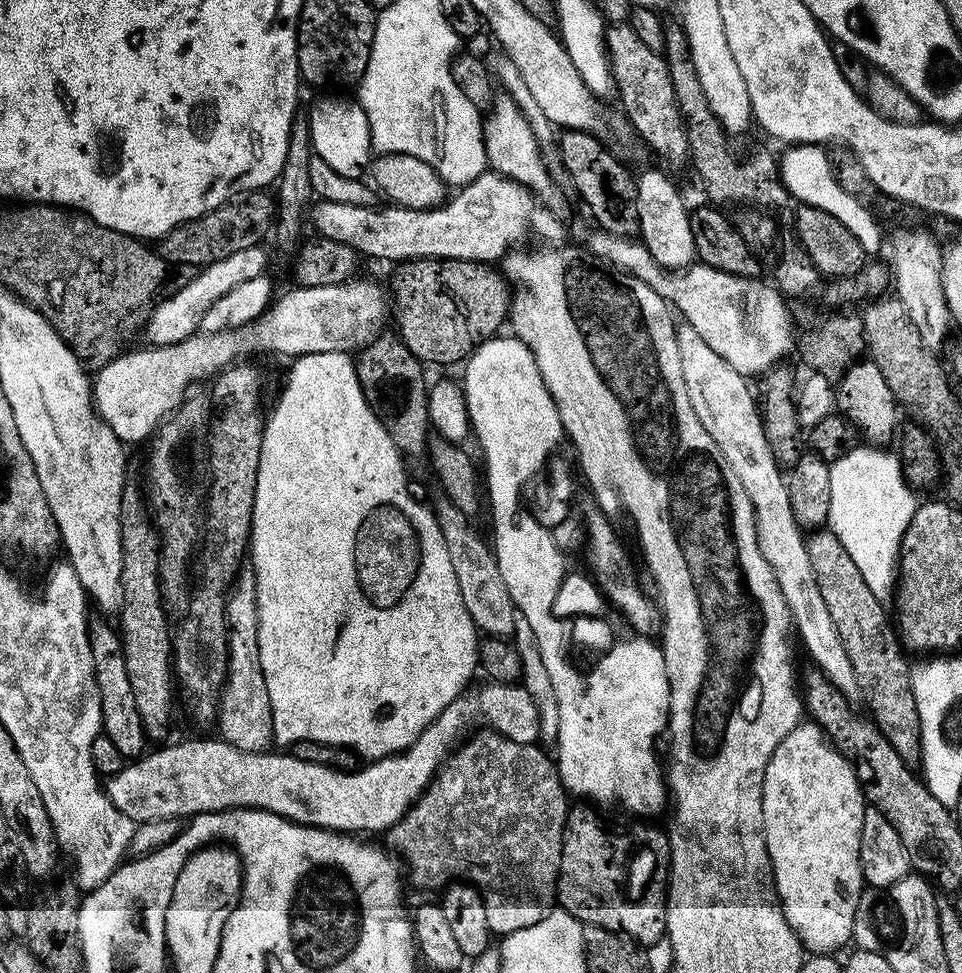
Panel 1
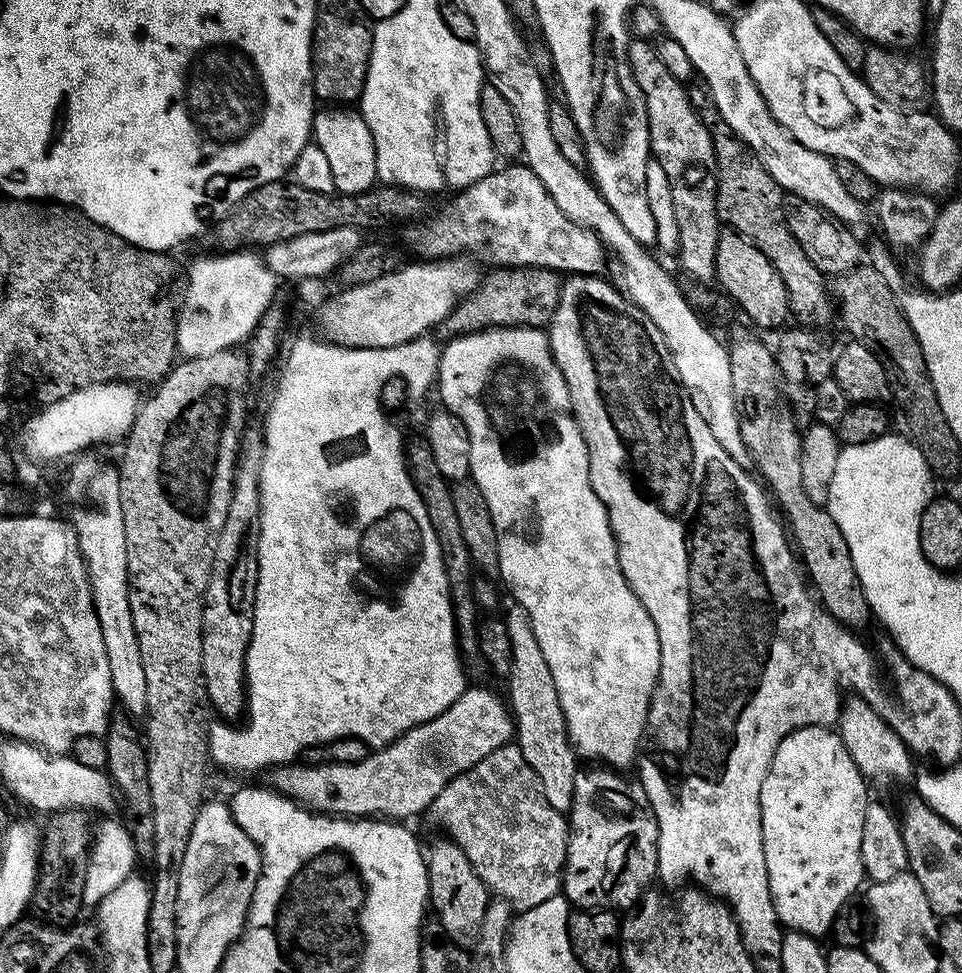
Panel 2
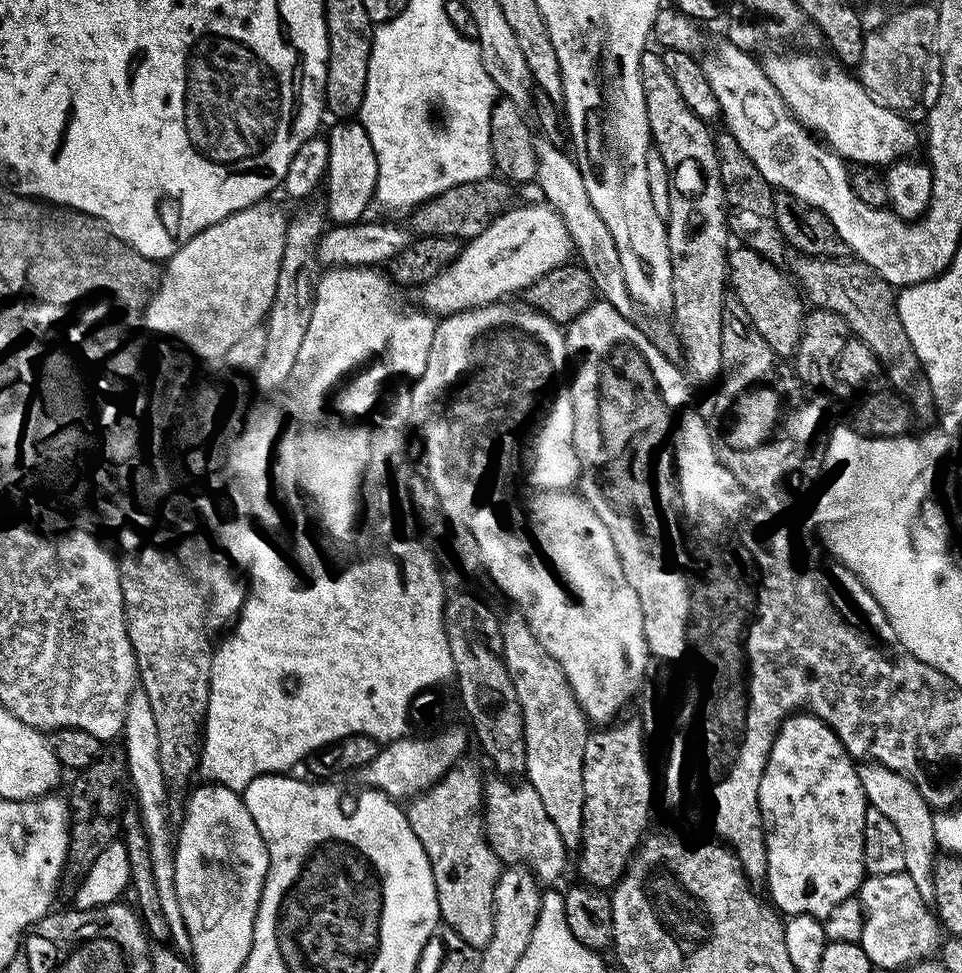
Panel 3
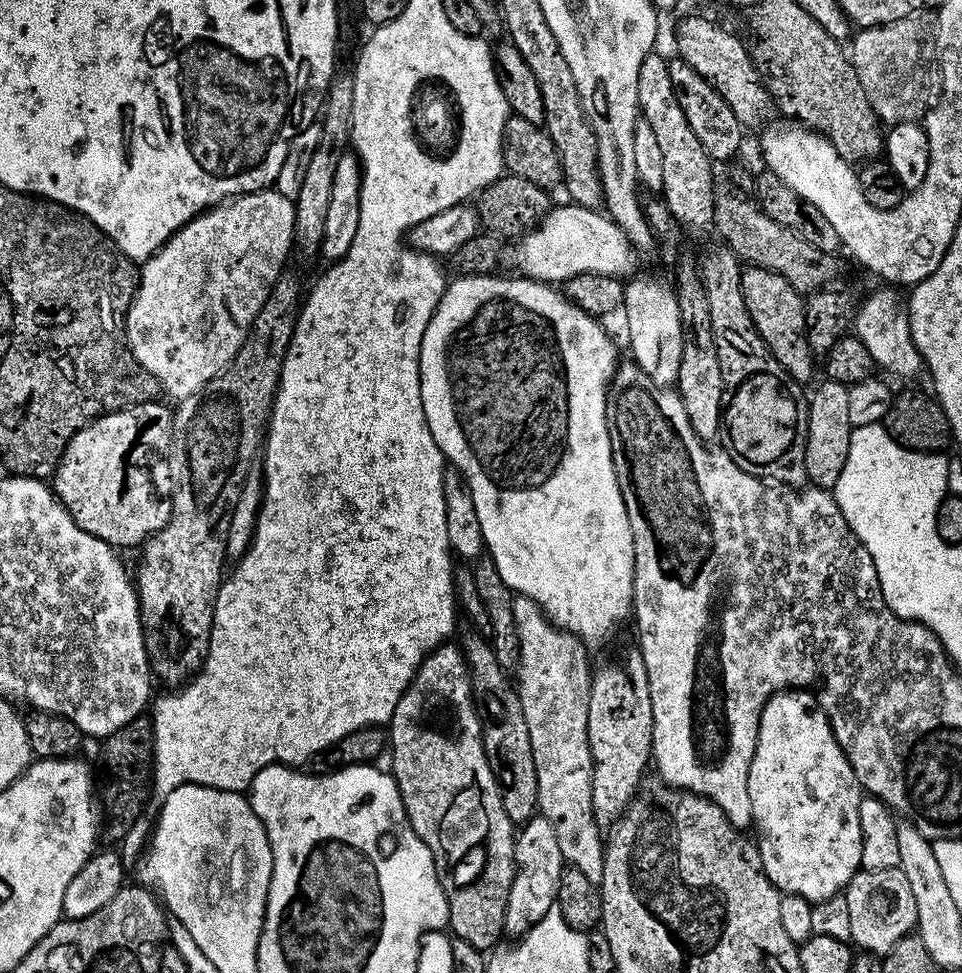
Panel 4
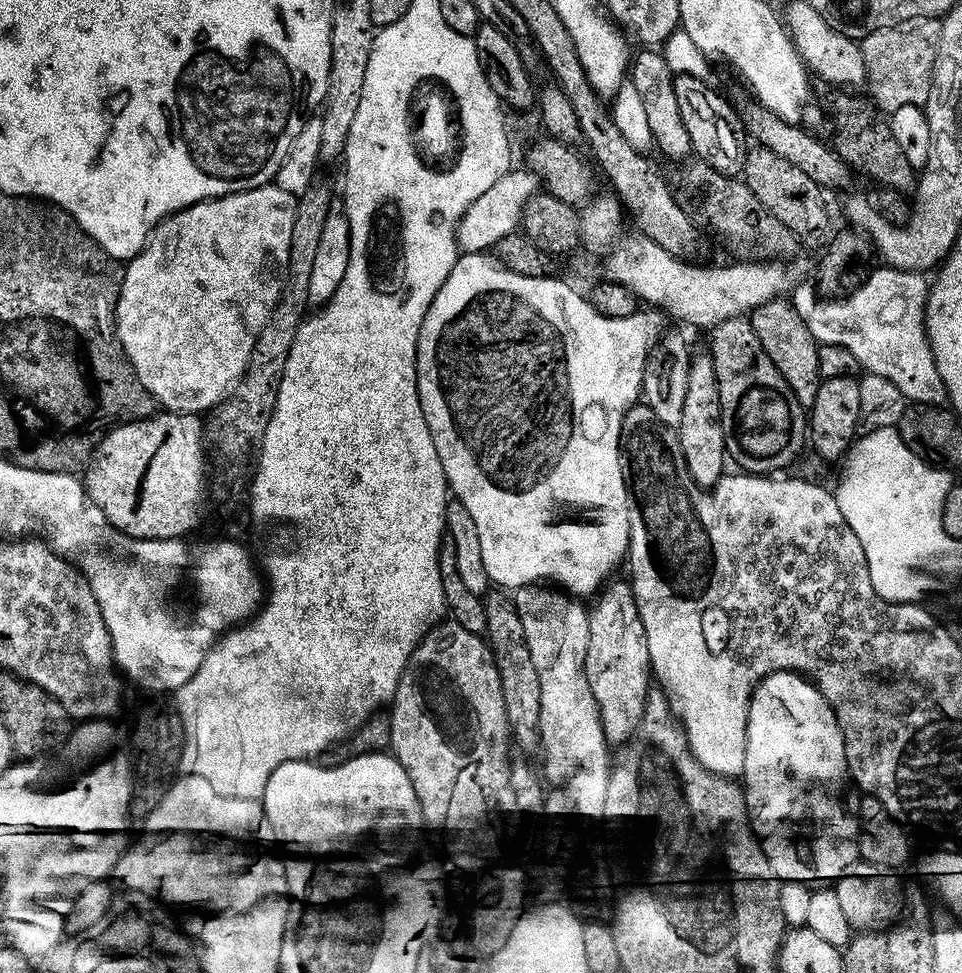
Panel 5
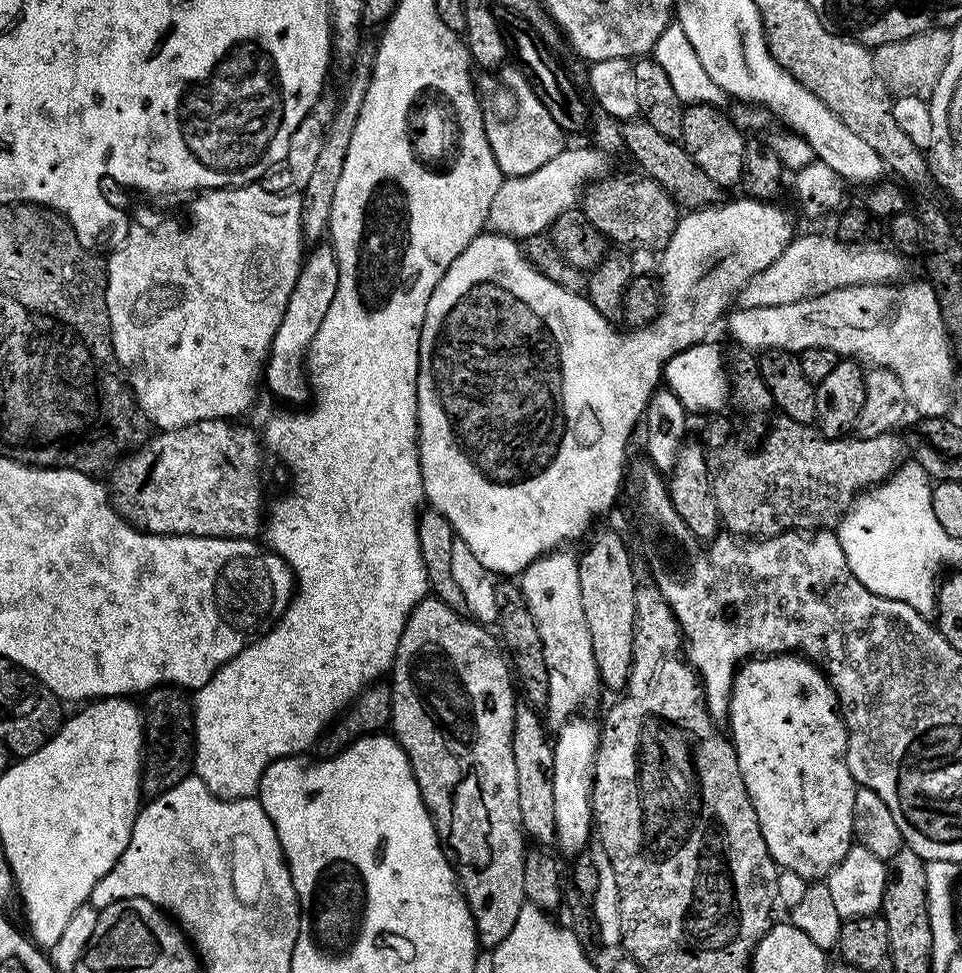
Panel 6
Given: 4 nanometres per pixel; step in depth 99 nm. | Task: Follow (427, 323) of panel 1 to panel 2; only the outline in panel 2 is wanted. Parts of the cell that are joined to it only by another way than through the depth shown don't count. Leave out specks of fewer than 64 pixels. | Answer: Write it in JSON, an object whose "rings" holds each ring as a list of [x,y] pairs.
{"rings":[[[500,266],[481,279],[475,291],[456,305],[442,323],[449,337],[465,332],[480,332],[484,328],[538,328],[551,324],[552,315],[560,301],[562,276],[548,268],[514,268]]]}

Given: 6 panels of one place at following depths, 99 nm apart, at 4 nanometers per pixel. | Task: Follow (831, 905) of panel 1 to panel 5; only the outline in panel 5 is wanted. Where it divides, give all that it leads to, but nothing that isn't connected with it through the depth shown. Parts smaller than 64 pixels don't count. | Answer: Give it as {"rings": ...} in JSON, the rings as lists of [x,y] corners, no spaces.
{"rings":[[[771,672],[761,680],[760,685],[752,692],[752,699],[748,701],[748,725],[746,726],[746,754],[744,755],[744,771],[742,773],[742,787],[744,800],[748,803],[748,814],[752,831],[760,842],[760,849],[766,854],[770,862],[770,870],[774,870],[776,879],[783,882],[793,880],[809,886],[815,885],[816,879],[821,876],[821,881],[828,882],[833,879],[832,864],[844,864],[848,860],[848,848],[852,854],[860,851],[860,801],[854,791],[853,781],[849,777],[848,763],[842,730],[836,721],[834,710],[830,702],[816,689],[811,680],[803,677],[798,672]]]}

